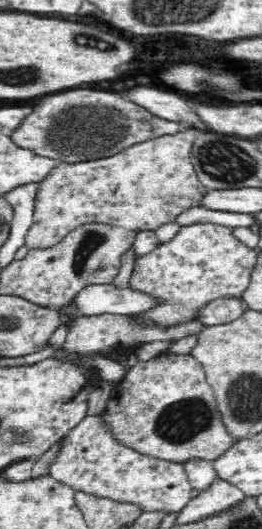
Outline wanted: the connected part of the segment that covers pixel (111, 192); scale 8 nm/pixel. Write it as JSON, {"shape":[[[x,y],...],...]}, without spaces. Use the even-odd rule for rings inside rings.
{"shape":[[[188,127],[176,134],[157,136],[132,145],[109,158],[80,161],[76,164],[61,162],[48,178],[39,183],[33,224],[26,234],[25,245],[28,249],[50,248],[72,230],[89,223],[104,223],[130,230],[155,232],[164,224],[173,222],[179,214],[198,205],[208,192],[200,183],[192,162],[194,142],[200,132],[198,128]]]}

